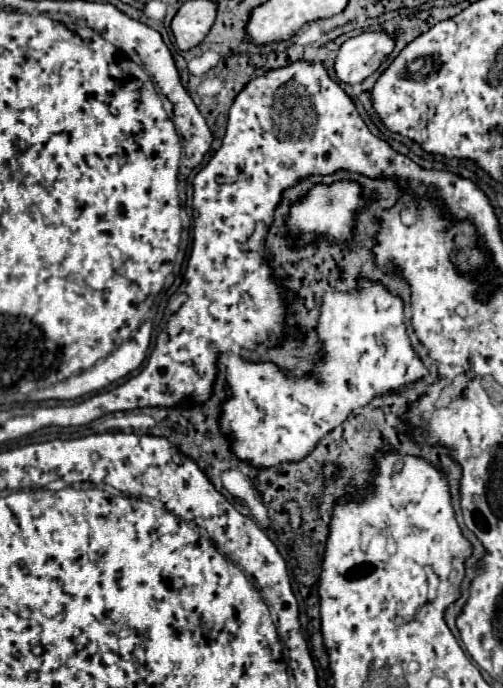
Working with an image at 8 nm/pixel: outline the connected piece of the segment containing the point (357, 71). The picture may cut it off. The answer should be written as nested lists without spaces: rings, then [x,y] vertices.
[[[385,31],[361,33],[353,39],[347,39],[341,45],[339,57],[335,61],[337,77],[349,85],[365,81],[387,61],[395,49],[395,43],[397,37]]]

